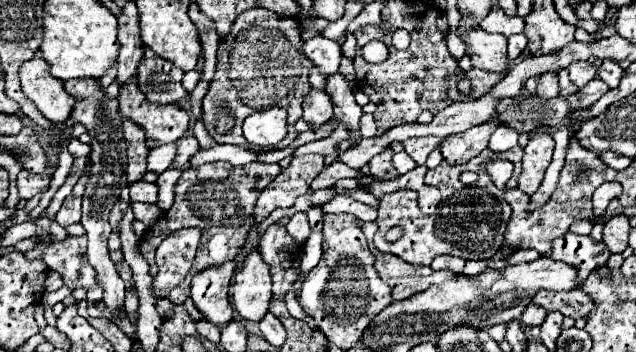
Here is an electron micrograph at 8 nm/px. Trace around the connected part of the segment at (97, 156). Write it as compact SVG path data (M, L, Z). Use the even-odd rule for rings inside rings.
M68 80L64 82L66 92L76 100L72 108L72 120L82 122L88 128L90 134L90 146L92 146L92 172L90 172L90 184L86 186L86 196L82 200L82 226L86 228L88 236L88 262L96 270L96 282L104 290L104 304L110 312L122 312L124 310L124 296L126 286L120 274L116 272L114 262L110 260L108 250L108 236L110 236L110 224L108 216L112 206L120 200L122 188L128 184L126 180L126 140L122 136L122 114L118 110L118 100L104 100L104 90L100 90L100 82L96 80Z

